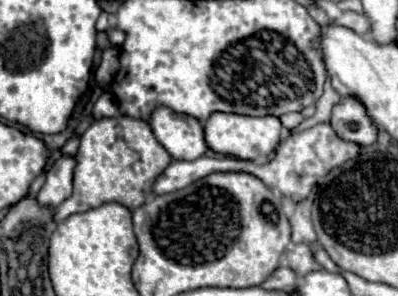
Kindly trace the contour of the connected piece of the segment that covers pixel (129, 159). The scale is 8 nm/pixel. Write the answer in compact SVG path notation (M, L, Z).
M129 116L95 120L83 134L75 154L73 172L73 196L55 208L55 222L65 220L75 212L87 212L105 202L119 202L129 210L139 208L145 202L145 194L151 192L153 180L167 168L171 156L155 140L145 120Z

